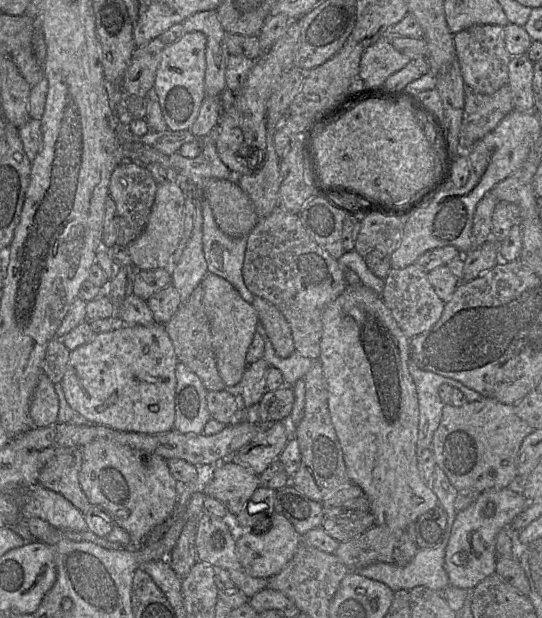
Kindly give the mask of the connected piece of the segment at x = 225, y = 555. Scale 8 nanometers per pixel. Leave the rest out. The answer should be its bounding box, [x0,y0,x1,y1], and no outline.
[195,510,268,598]

